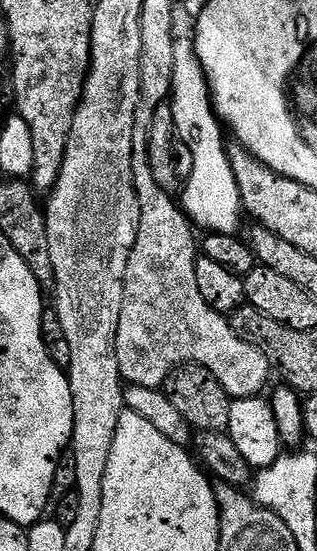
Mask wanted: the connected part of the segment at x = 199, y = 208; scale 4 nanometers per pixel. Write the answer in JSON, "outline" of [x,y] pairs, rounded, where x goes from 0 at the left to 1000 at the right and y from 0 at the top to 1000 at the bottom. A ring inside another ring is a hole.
{"outline":[[[568,62],[546,82],[546,147],[533,185],[546,198],[562,258],[574,265],[580,260],[603,279],[603,312],[593,318],[587,312],[584,330],[571,339],[571,374],[580,385],[625,410],[631,405],[653,412],[640,416],[656,421],[744,425],[757,417],[754,396],[770,396],[773,390],[760,350],[748,343],[748,321],[716,283],[719,261],[703,260],[707,232],[666,185],[666,158],[653,152],[647,125],[621,103],[615,73],[599,62]]]}

